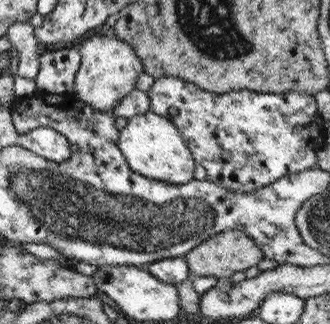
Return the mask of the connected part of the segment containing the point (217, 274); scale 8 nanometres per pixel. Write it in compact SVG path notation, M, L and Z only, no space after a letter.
M239 229L224 230L208 237L183 255L183 258L188 265L190 278L212 276L218 280L229 279L236 271L244 272L246 268L256 266L263 259L262 250Z

